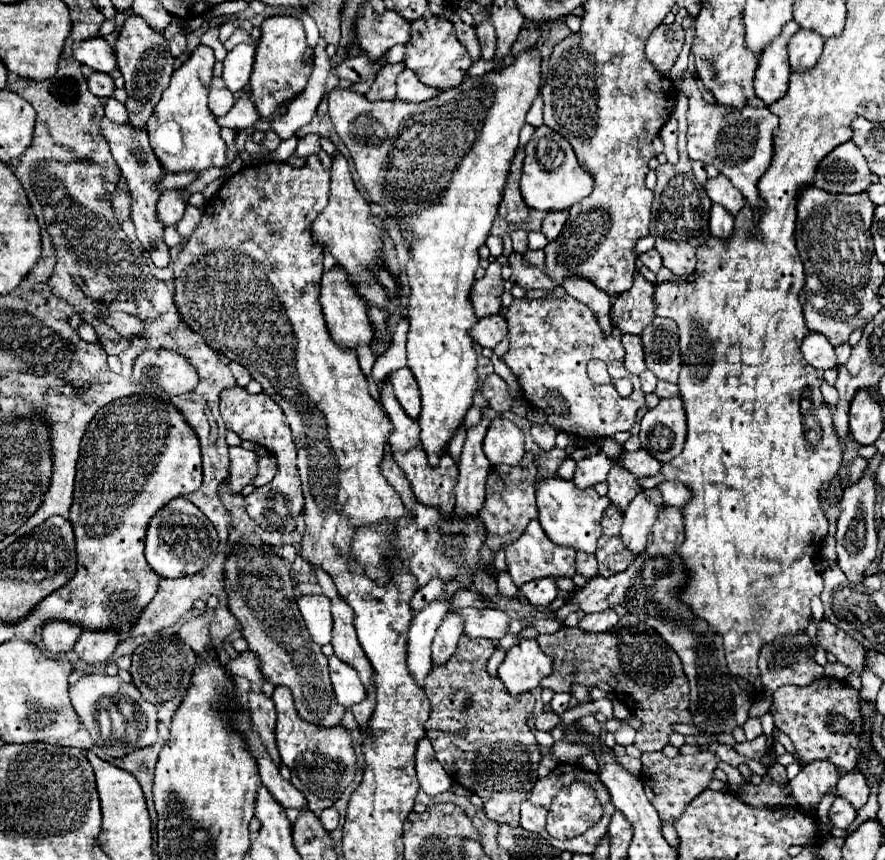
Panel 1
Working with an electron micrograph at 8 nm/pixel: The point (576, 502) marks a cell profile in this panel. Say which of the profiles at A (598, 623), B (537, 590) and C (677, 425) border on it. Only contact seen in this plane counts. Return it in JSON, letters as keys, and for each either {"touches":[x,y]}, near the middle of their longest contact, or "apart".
{"A":"apart","B":"apart","C":"apart"}

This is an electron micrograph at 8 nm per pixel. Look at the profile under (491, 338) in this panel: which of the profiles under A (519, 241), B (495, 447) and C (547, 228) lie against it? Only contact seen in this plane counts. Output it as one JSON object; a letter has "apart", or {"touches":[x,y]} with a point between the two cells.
{"A":"apart","B":"apart","C":"apart"}

